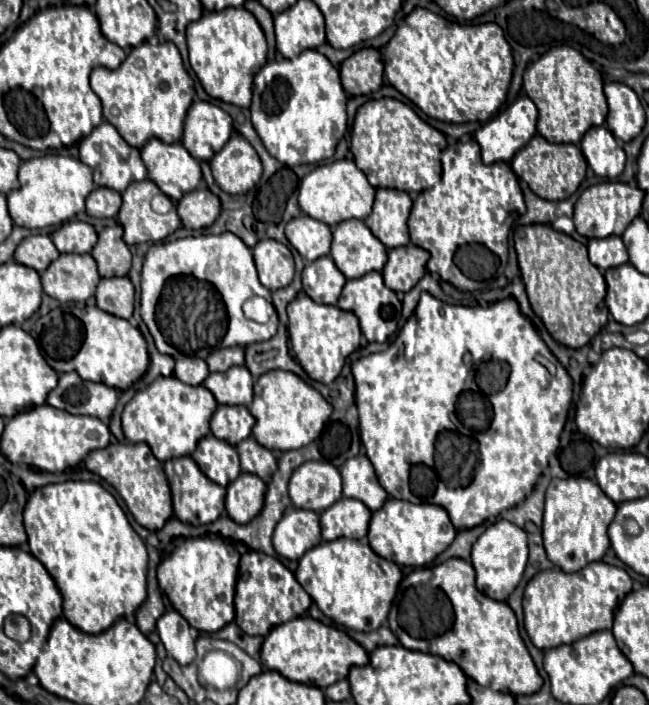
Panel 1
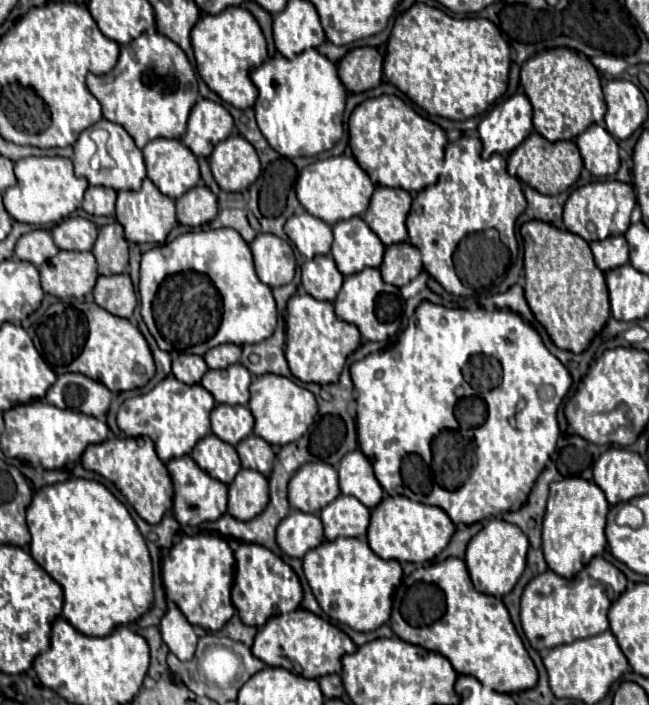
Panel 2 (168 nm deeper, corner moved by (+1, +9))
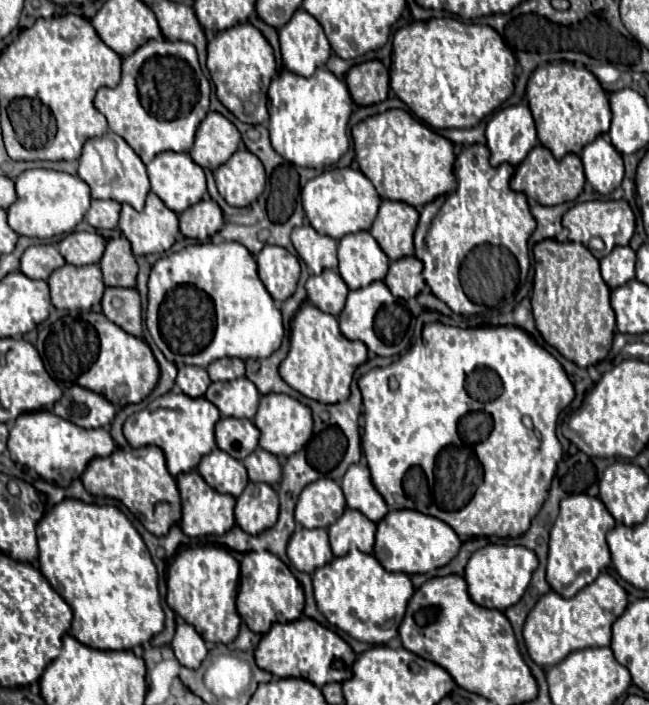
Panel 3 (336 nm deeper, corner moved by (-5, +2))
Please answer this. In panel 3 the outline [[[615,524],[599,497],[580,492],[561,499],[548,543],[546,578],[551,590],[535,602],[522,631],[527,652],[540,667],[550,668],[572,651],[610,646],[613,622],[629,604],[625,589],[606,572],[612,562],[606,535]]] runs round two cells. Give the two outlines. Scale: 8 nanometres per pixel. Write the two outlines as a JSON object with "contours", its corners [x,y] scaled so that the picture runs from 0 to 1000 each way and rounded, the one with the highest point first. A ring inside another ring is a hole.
{"contours":[[[[894,698],[875,701],[864,708],[860,733],[849,749],[844,770],[841,820],[851,838],[871,848],[884,847],[941,803],[934,759],[946,750],[948,743],[948,735],[923,705],[909,705],[901,698]]],[[[934,810],[884,847],[871,848],[851,837],[832,844],[815,867],[804,895],[817,933],[841,949],[863,940],[881,923],[940,916],[945,882],[963,868],[968,847],[963,835]]]]}

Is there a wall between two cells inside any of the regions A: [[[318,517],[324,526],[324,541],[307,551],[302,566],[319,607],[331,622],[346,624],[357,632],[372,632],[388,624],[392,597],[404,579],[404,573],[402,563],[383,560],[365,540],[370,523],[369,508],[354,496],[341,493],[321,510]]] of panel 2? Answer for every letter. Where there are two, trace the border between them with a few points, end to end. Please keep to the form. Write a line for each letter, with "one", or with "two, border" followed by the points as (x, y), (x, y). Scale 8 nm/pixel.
A: two, border (364, 539), (342, 536), (332, 540), (324, 540)

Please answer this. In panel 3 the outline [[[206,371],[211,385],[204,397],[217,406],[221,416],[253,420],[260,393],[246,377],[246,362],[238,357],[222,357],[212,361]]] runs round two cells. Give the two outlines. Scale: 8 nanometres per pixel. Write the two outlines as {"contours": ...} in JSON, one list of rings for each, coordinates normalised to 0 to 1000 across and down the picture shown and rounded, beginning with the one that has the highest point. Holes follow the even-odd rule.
{"contours":[[[[342,506],[317,521],[325,542],[356,540],[379,533],[379,513],[367,506]]],[[[376,533],[356,540],[325,542],[314,563],[334,576],[341,590],[390,596],[401,557],[391,543]]]]}

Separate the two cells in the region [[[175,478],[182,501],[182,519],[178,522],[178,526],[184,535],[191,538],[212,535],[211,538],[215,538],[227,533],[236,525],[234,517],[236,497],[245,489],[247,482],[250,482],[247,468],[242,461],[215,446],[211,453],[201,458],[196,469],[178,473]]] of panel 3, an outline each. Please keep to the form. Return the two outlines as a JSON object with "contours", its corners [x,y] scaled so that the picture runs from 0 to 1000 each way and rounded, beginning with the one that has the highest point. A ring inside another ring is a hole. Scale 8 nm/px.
{"contours":[[[[333,633],[325,643],[310,650],[302,668],[327,694],[336,699],[357,702],[359,706],[367,705],[381,684],[385,684],[374,655]]],[[[302,665],[274,671],[270,678],[280,711],[280,736],[274,740],[274,746],[282,752],[284,759],[294,763],[314,763],[313,759],[327,759],[325,763],[331,763],[350,756],[364,745],[361,733],[364,706],[327,694]]]]}

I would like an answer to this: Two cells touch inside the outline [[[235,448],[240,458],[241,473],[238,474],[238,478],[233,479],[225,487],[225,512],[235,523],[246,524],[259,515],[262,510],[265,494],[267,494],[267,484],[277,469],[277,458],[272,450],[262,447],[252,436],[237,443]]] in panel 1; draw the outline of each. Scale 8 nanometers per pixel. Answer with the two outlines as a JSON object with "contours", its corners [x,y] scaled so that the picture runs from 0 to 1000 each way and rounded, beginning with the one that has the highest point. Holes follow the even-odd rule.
{"contours":[[[[388,618],[365,628],[362,635],[370,650],[371,670],[398,674],[404,682],[414,687],[427,665],[427,650],[421,640],[404,634]]],[[[371,670],[347,694],[347,726],[362,742],[384,742],[401,729],[411,701],[411,685],[398,674]]]]}

